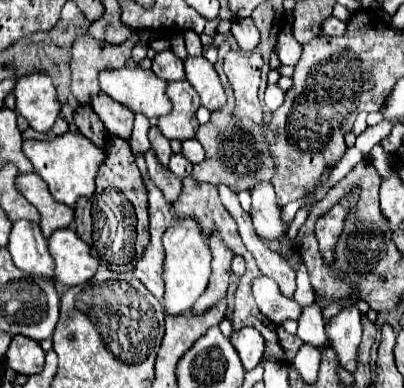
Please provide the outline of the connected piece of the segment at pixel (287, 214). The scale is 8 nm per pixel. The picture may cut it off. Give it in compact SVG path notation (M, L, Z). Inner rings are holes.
M313 194L305 196L303 200L297 200L297 202L291 202L291 204L285 204L285 206L281 208L281 220L283 220L285 224L291 224L293 218L295 218L295 214L297 214L297 210L299 210L303 204L307 204L311 198L313 198Z

